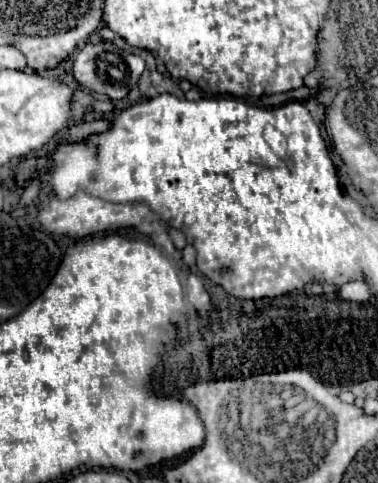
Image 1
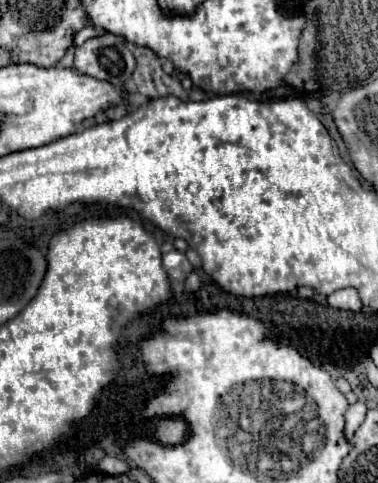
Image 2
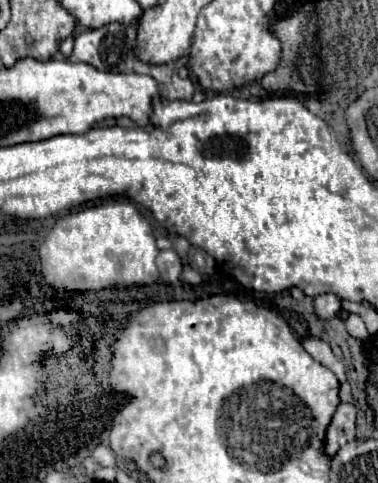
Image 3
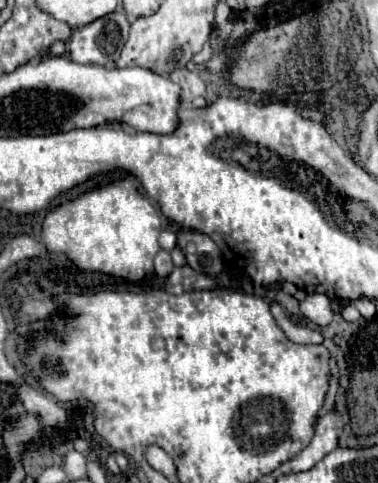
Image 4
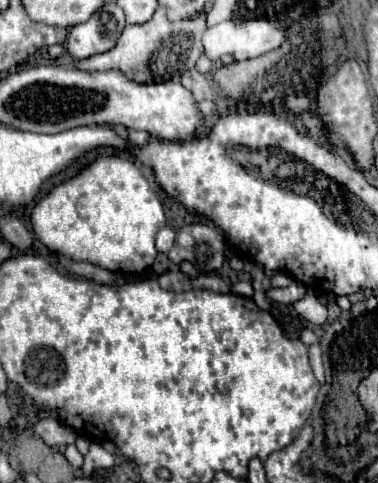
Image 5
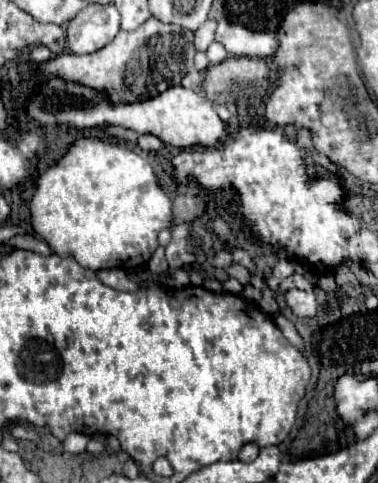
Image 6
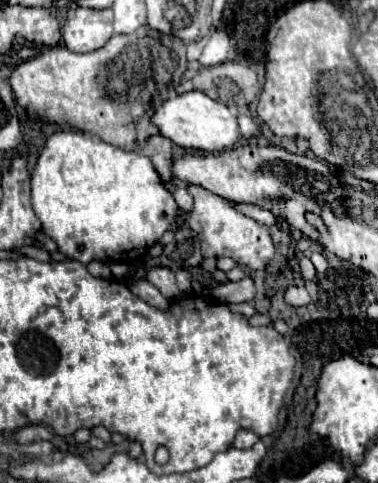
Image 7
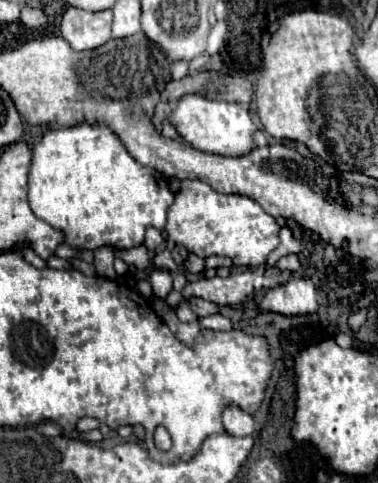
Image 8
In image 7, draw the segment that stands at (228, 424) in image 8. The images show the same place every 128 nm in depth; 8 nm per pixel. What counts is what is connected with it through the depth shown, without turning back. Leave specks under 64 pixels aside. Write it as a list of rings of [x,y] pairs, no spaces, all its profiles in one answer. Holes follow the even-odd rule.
[[[244,430],[244,432],[238,432],[236,434],[236,440],[234,440],[234,448],[240,448],[240,450],[248,450],[252,448],[260,438],[252,432],[252,430]]]

